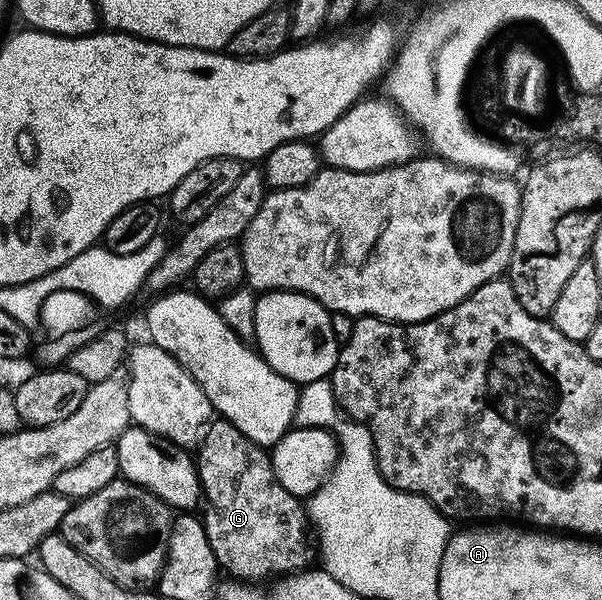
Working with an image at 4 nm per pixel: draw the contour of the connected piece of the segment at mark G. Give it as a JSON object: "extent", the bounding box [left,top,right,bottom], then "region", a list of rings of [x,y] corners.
{"extent":[195,418,315,582],"region":[[[220,418],[214,419],[206,428],[204,437],[196,449],[195,463],[197,466],[197,475],[201,477],[201,490],[203,493],[205,516],[203,515],[203,523],[207,530],[207,542],[211,542],[211,550],[215,554],[218,565],[222,569],[225,568],[230,572],[232,579],[237,582],[265,582],[268,576],[272,578],[281,578],[286,574],[299,572],[310,567],[309,564],[315,560],[315,544],[311,539],[311,521],[307,515],[307,508],[298,497],[291,495],[287,490],[283,490],[283,486],[279,486],[279,478],[275,478],[275,470],[273,469],[273,457],[266,449],[260,448],[255,442],[251,442],[251,438],[247,438],[247,434],[243,434],[243,430],[239,430],[229,420]]]}

